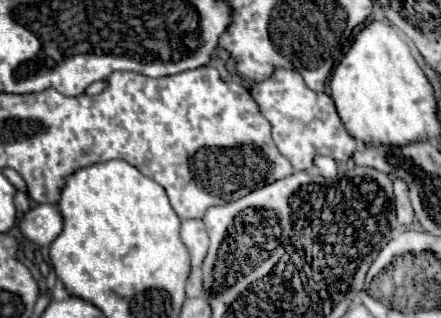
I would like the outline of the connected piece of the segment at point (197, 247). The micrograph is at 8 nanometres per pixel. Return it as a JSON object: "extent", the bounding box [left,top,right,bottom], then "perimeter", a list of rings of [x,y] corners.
{"extent":[180,219,208,267],"perimeter":[[[186,219],[186,221],[182,221],[180,237],[182,237],[184,245],[188,247],[192,265],[200,267],[202,259],[206,255],[206,249],[208,249],[208,233],[206,233],[204,223],[200,219]]]}

